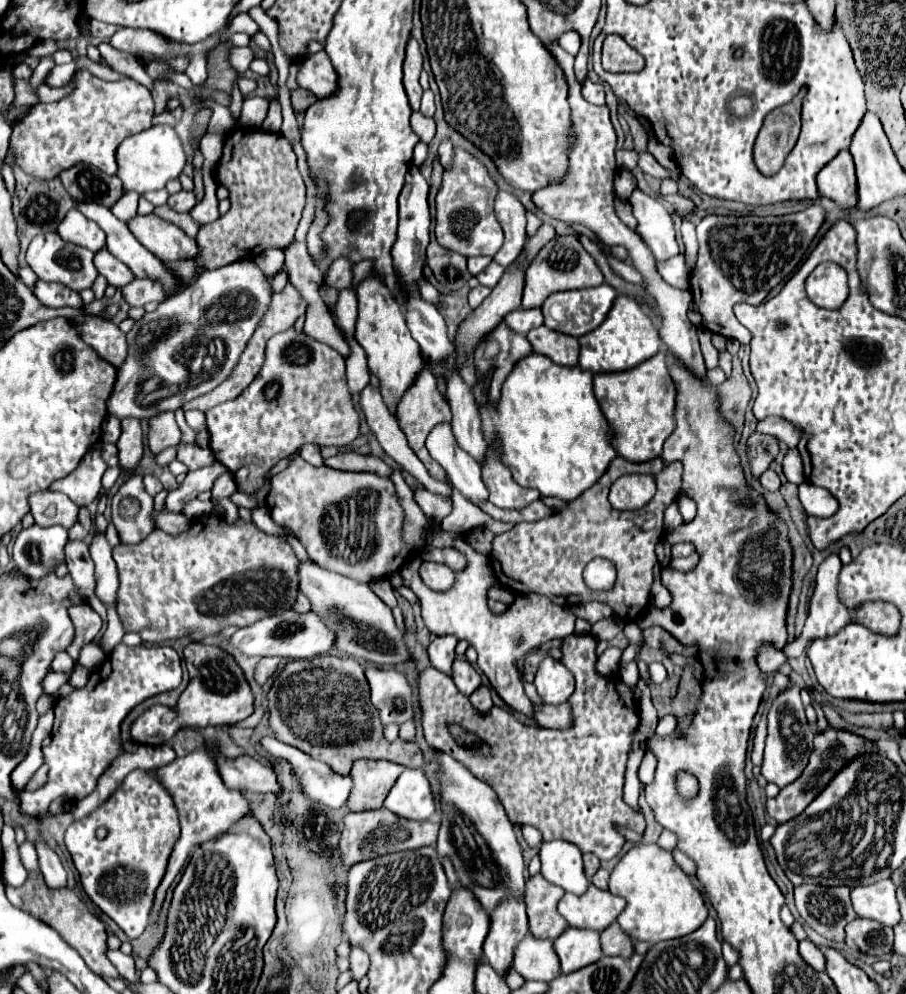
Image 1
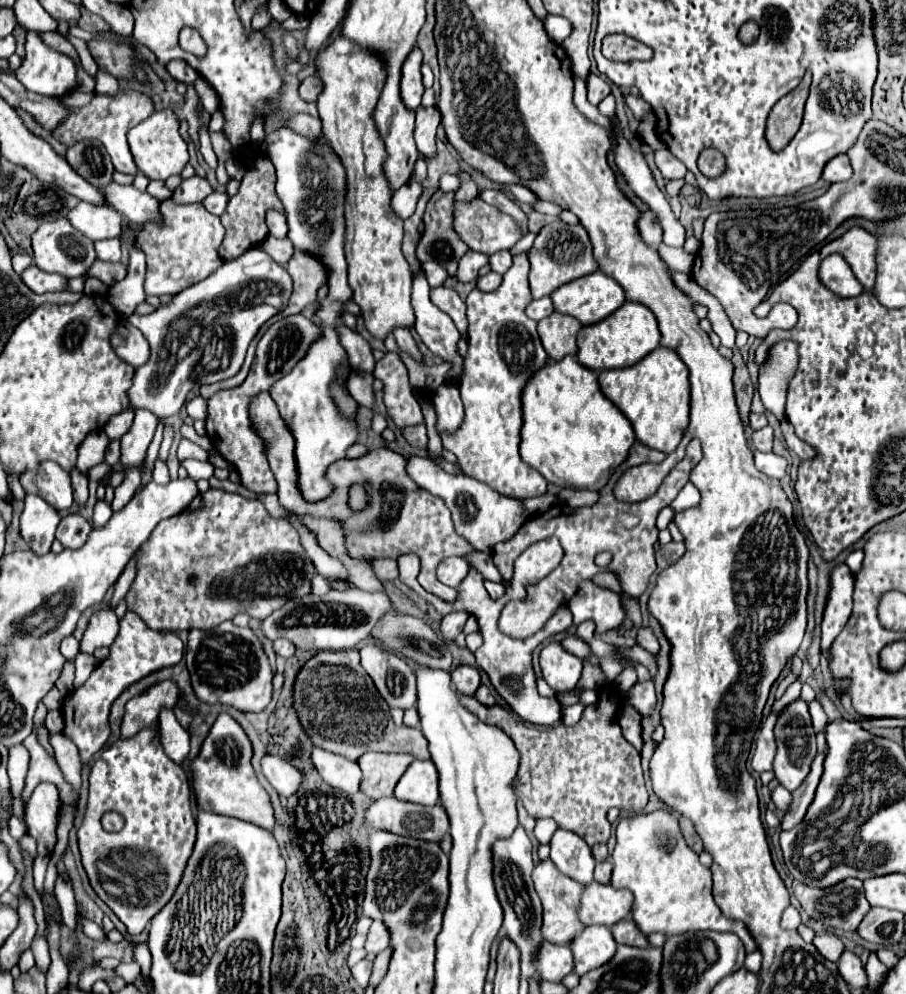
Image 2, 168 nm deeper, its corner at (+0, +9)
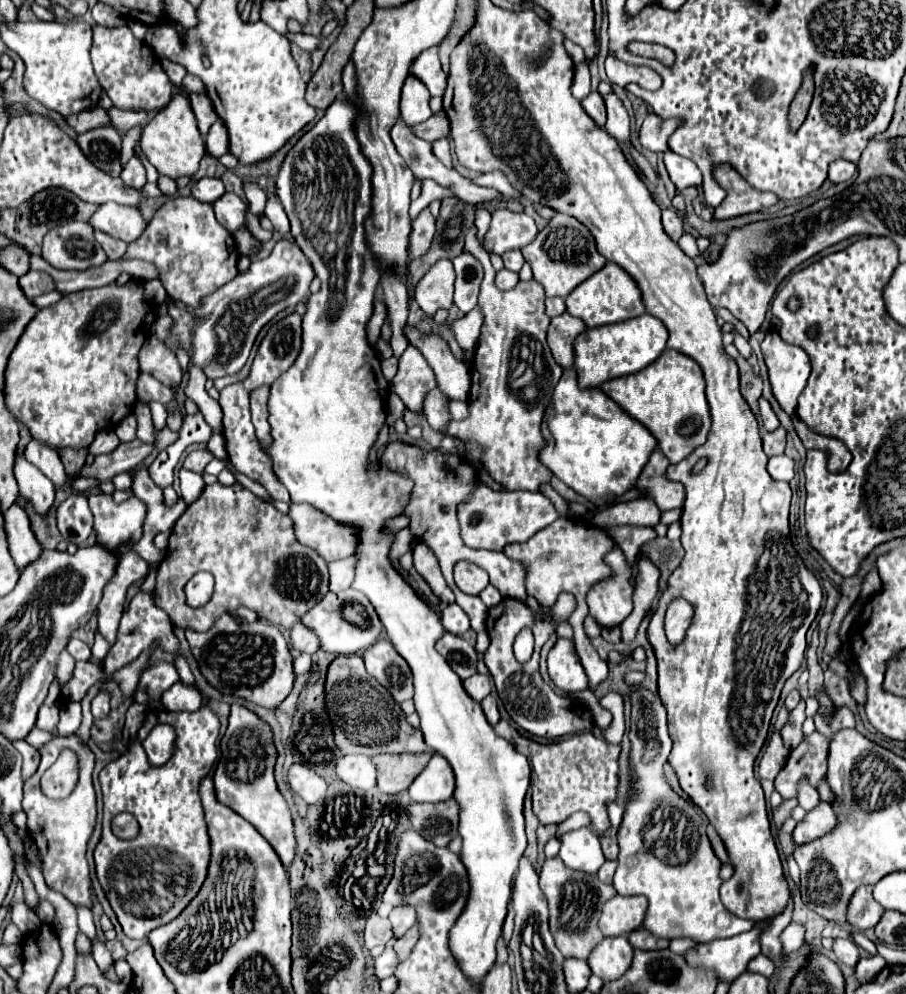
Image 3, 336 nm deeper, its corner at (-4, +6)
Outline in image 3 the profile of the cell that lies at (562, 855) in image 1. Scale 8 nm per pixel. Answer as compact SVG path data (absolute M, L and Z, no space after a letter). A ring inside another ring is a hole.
M590 828L570 830L560 836L560 842L560 858L572 870L596 874L606 860L600 848L600 838Z

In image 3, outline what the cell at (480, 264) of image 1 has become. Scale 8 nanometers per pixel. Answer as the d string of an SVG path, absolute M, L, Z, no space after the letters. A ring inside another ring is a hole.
M468 252L458 254L458 258L454 258L452 262L454 262L454 270L456 270L454 304L462 312L470 312L472 308L476 308L480 282L482 282L482 276L484 276L482 264Z

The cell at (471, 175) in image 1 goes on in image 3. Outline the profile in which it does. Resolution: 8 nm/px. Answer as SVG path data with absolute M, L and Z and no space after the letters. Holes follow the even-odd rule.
M496 210L492 214L490 232L484 238L486 252L504 254L508 250L520 250L528 246L538 234L536 222L526 212L510 212L510 210Z

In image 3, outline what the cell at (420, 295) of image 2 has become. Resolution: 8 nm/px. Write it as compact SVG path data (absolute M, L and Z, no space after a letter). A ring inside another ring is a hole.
M474 308L470 314L466 314L462 320L456 320L454 326L452 326L458 344L470 354L473 354L473 351L476 348L481 326L482 312L476 310L476 308Z

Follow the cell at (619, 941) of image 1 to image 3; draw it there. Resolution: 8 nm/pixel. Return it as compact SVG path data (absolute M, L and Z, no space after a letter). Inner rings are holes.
M646 928L634 930L632 934L628 934L628 940L636 950L658 950L658 948L668 948L670 944L668 938L656 938Z

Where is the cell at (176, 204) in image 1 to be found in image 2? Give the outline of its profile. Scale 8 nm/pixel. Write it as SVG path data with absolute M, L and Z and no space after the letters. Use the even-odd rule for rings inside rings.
M194 175L190 179L184 179L182 185L174 191L172 201L176 203L196 203L196 201L204 201L206 195L212 193L212 187L206 179Z

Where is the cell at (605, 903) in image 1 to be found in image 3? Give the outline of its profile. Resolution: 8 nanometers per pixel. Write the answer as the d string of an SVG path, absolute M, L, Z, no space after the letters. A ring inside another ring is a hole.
M614 896L602 908L602 918L598 922L602 934L624 936L632 930L638 930L646 914L646 898L642 896Z

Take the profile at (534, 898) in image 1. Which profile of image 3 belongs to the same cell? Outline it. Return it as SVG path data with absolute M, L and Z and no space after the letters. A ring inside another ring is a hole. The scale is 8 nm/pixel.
M554 856L546 858L542 866L540 888L550 906L550 932L554 936L558 950L566 958L588 960L594 946L598 946L598 942L602 942L604 938L602 932L598 930L598 918L602 914L604 902L616 894L614 886L600 882L596 874L570 870L558 856Z

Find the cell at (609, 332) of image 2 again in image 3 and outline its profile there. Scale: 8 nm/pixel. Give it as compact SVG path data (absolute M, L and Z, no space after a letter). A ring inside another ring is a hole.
M642 314L620 324L586 328L574 342L574 368L578 374L578 384L582 388L598 388L606 380L640 372L666 350L666 340L666 326L652 314Z

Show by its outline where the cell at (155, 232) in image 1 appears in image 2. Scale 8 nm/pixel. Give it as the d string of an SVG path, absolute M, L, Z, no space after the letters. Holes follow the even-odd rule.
M110 183L104 189L104 195L110 207L122 211L122 215L134 225L144 227L146 223L162 223L158 199L148 193L140 193L138 189L134 189L134 185Z

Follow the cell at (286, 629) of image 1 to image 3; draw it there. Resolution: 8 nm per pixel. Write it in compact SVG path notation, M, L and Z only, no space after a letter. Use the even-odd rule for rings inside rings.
M348 588L340 594L334 594L334 592L328 592L304 618L302 622L306 626L312 626L322 642L322 650L326 652L332 652L332 654L356 654L356 652L362 652L366 650L368 646L372 646L380 632L382 632L382 622L376 614L376 610L372 608L370 600Z

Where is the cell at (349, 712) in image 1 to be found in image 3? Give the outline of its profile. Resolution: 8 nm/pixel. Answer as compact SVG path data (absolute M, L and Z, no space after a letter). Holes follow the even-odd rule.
M338 656L330 668L326 678L326 708L330 712L330 718L334 720L334 736L336 744L342 754L364 754L364 756L376 756L376 754L402 754L402 752L426 752L430 750L422 738L422 732L418 728L412 728L406 722L406 714L402 712L400 704L394 702L392 694L372 678L366 668L364 660L354 656Z

